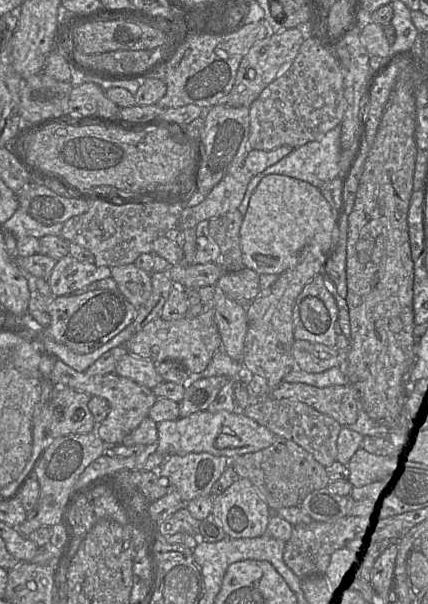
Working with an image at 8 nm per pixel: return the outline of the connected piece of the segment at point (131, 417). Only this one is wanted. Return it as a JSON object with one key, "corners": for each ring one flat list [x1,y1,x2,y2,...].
{"corners":[[60,359,55,360,50,379,56,387,68,387,84,392,89,396,102,397,107,401,108,414,97,425,95,432,108,447,121,444,123,438,134,431,142,420,147,417,150,408,157,400,152,389,140,385,129,378,119,376,114,372,106,375,91,376,86,372,74,370]]}

